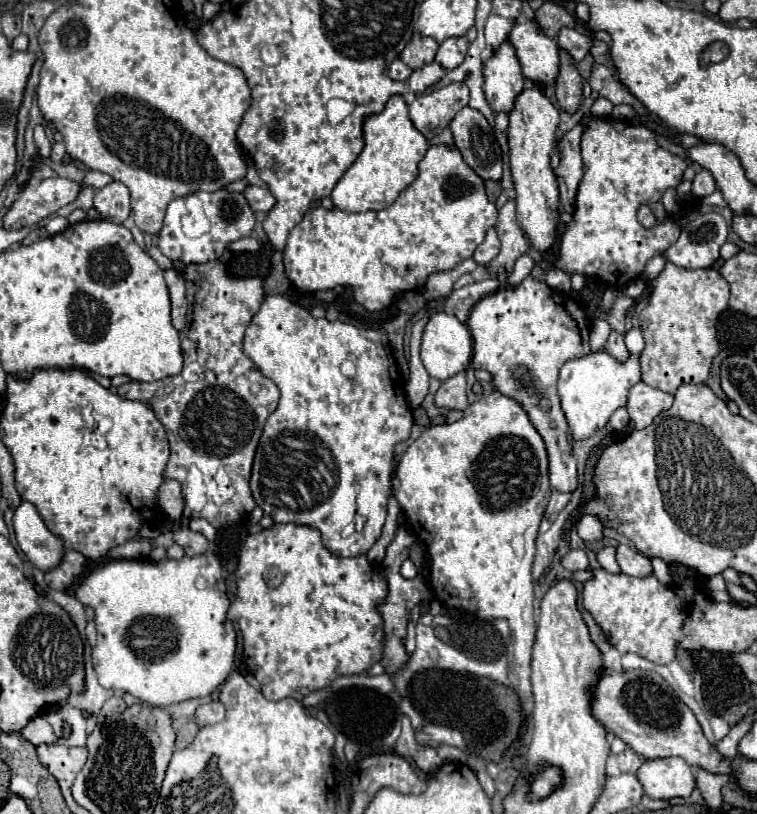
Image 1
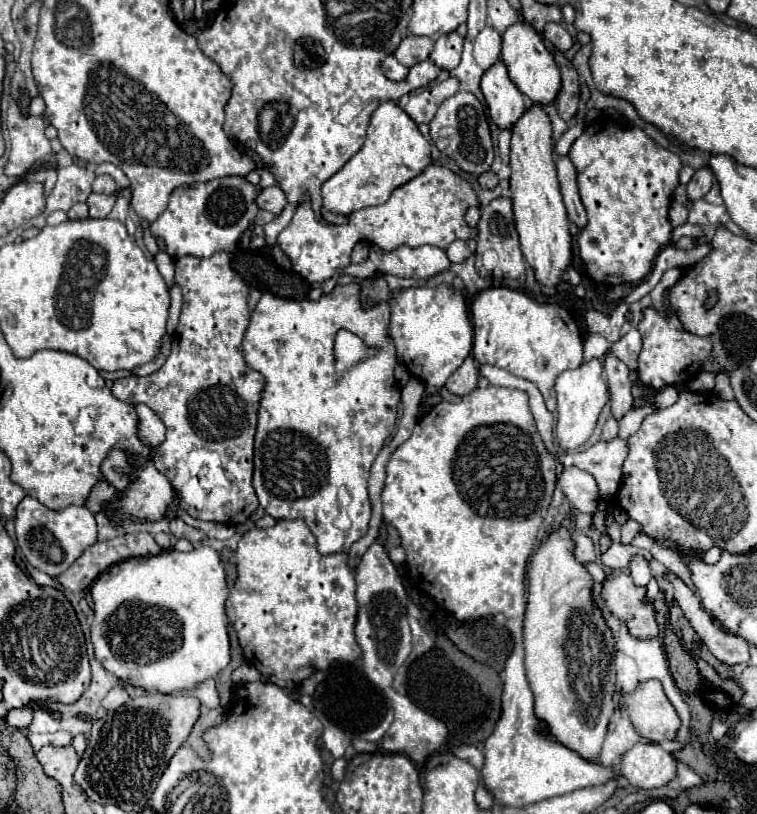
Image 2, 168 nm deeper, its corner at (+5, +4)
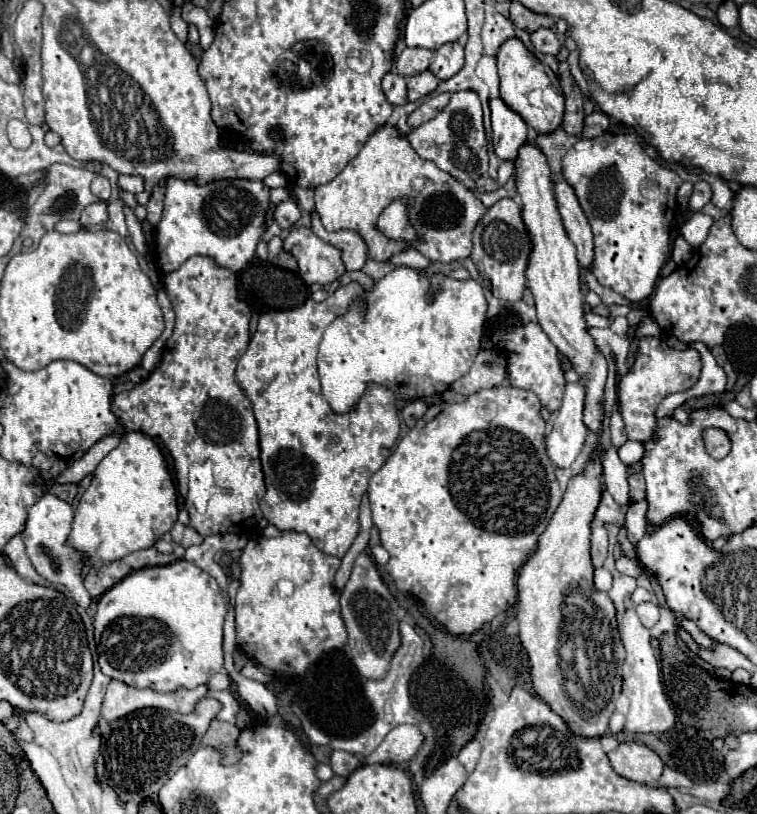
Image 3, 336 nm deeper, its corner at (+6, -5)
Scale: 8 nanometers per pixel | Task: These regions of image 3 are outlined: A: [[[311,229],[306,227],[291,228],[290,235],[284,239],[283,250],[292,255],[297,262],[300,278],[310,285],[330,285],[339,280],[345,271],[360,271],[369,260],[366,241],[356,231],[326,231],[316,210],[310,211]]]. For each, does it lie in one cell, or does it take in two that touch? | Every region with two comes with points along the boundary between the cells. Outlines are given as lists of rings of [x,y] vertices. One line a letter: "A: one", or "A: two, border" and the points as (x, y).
A: two, border (310, 230), (323, 240), (333, 244), (341, 252), (341, 261), (345, 270)

